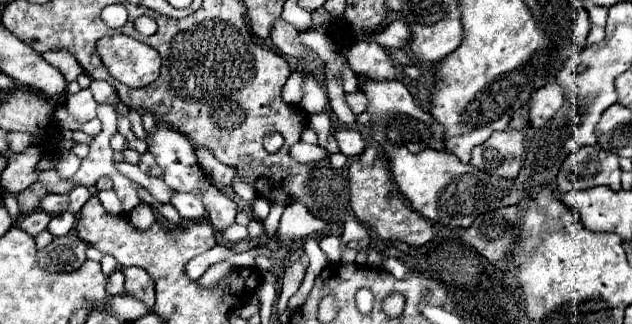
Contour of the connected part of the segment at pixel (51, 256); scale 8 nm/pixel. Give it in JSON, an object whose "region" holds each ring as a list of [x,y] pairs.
{"region":[[[72,231],[36,251],[38,265],[50,273],[70,273],[84,263],[84,241]]]}

